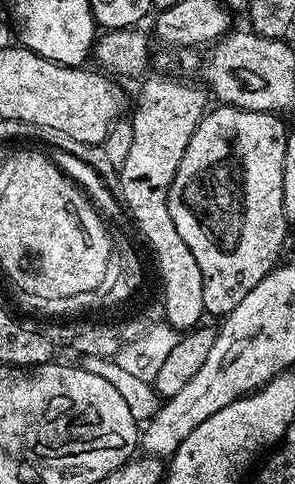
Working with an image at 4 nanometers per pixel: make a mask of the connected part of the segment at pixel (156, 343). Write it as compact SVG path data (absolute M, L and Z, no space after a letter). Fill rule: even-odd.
M163 323L151 331L146 331L141 338L133 342L127 342L119 350L115 359L81 356L79 364L80 367L87 369L91 374L95 374L99 378L104 378L107 382L111 382L111 386L115 386L116 392L123 397L123 402L127 402L127 410L131 410L133 417L139 422L146 422L156 415L159 407L159 397L156 387L150 383L156 381L159 369L163 367L163 364L157 364L157 356L167 356L167 354L163 354L163 350L171 342L177 342L178 339L179 333L177 329L172 328L170 324ZM123 366L131 366L133 372L145 372L147 380L134 378L130 372L123 370Z

